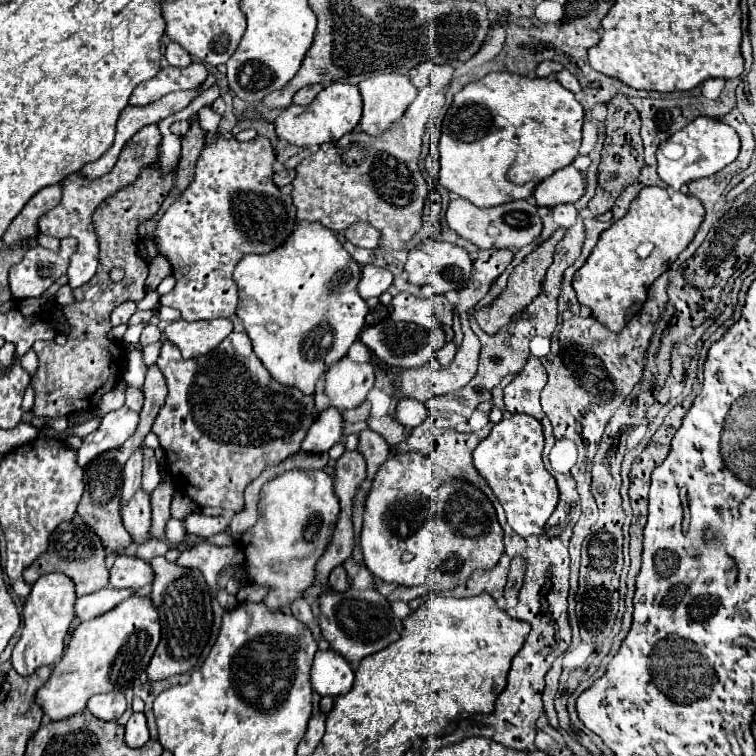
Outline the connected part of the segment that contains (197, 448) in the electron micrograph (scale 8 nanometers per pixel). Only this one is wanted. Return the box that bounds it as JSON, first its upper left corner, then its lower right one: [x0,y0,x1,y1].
[152,332,316,512]

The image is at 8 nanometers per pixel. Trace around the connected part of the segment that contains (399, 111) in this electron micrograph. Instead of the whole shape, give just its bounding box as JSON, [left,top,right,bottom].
[358,74,418,136]

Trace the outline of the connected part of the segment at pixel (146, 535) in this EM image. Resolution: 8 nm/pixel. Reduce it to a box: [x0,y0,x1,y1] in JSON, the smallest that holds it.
[122,490,152,544]

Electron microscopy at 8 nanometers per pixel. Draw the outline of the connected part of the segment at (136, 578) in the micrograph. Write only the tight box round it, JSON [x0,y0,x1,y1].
[110,556,152,592]

